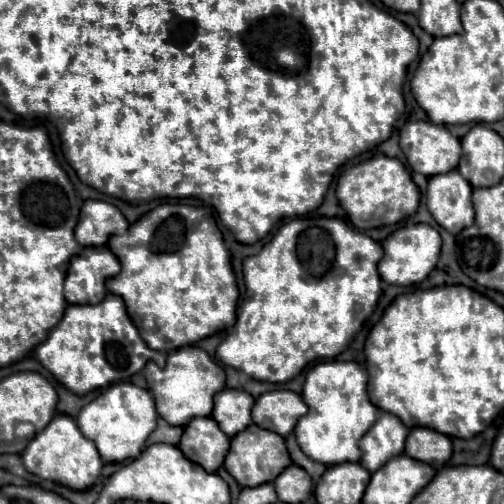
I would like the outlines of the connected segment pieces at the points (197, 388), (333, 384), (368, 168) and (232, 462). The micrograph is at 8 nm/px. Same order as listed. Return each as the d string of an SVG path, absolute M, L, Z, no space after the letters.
M184 346L172 352L166 360L166 366L160 368L154 362L148 362L144 368L148 388L156 400L158 414L172 426L184 426L194 416L210 416L212 396L224 388L224 370L212 362L212 358L198 346Z
M326 360L308 370L302 390L308 414L300 418L294 428L296 440L308 458L326 466L360 460L362 452L358 448L358 440L378 418L378 408L368 400L366 382L368 374L356 362Z
M384 154L372 156L364 162L360 162L358 166L352 166L346 172L342 172L338 178L336 196L342 204L342 208L346 210L350 222L358 230L396 224L396 222L412 216L420 202L418 186L412 182L412 176L408 174L408 170L402 166L400 160L388 158Z
M250 424L248 428L244 428L244 432L238 432L232 442L230 442L230 450L228 456L224 460L224 468L228 470L228 474L240 484L240 486L258 486L264 482L274 482L274 478L286 468L290 466L290 454L286 450L286 442L280 434L276 432L268 432L256 424Z

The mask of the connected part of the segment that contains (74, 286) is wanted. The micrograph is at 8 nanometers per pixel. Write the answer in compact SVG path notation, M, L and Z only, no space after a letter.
M108 246L100 248L84 248L78 256L72 258L68 276L64 282L64 296L70 304L98 304L106 296L106 278L120 272L120 262L112 252L108 252Z

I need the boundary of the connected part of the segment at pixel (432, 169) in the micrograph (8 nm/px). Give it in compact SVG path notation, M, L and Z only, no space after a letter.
M416 120L400 130L400 148L414 172L436 176L450 172L460 160L460 140L454 138L446 126Z

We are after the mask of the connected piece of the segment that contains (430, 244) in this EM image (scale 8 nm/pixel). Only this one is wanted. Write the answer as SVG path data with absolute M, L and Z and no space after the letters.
M412 224L412 226L398 228L382 242L384 258L378 264L378 272L380 276L384 276L384 282L388 284L398 284L398 286L420 284L436 266L440 256L440 246L442 246L440 234L428 224Z

